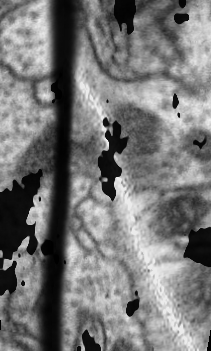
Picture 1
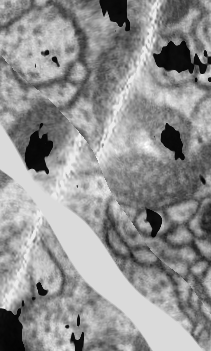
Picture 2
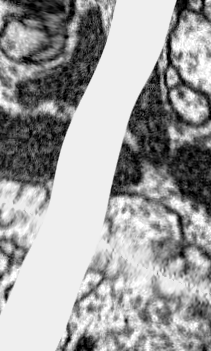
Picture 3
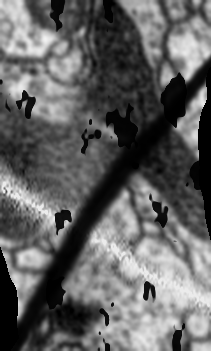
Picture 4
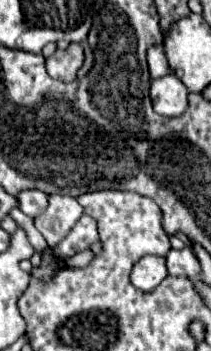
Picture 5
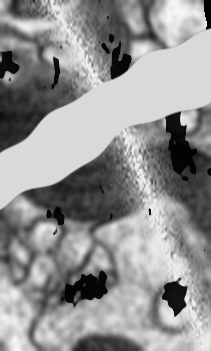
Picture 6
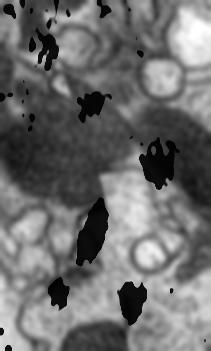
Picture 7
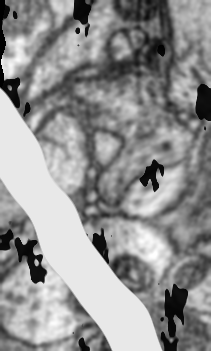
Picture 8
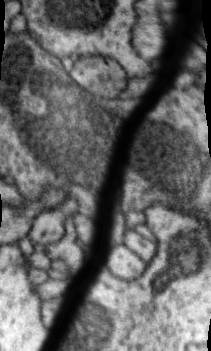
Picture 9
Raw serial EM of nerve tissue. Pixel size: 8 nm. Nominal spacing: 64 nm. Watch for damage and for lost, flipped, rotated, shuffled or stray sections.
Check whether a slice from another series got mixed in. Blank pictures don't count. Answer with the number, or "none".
8

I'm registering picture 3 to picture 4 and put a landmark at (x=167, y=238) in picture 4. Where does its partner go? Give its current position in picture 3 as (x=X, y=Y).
(x=207, y=260)

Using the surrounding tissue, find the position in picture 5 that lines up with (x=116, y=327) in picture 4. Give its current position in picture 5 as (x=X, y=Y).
(x=127, y=335)

